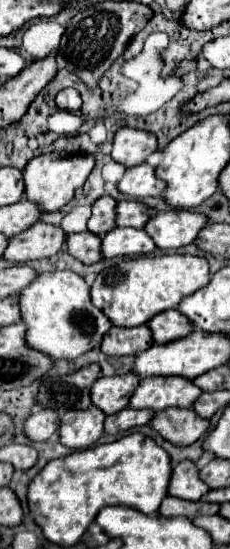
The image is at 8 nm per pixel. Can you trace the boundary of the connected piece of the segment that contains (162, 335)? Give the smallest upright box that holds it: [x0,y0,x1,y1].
[148,310,194,344]

